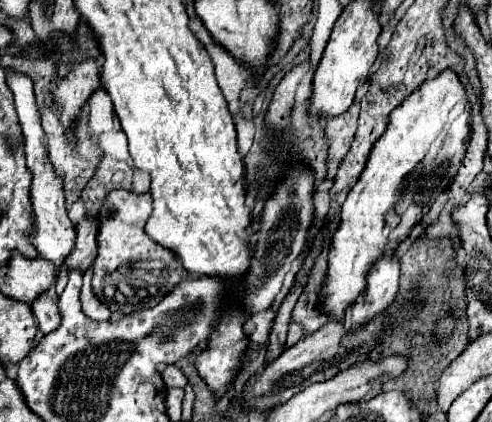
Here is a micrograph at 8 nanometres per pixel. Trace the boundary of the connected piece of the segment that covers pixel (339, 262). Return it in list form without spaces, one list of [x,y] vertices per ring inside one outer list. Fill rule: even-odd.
[[[444,69],[434,79],[424,81],[390,113],[384,135],[372,147],[366,169],[342,205],[342,221],[332,237],[328,255],[322,311],[340,319],[354,303],[352,327],[358,327],[394,303],[400,277],[400,261],[394,257],[394,249],[450,185],[460,169],[468,141],[470,103],[462,81],[452,69]],[[398,227],[400,235],[394,235]],[[366,269],[370,269],[368,277]]]

